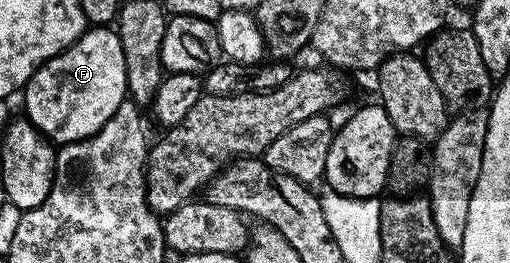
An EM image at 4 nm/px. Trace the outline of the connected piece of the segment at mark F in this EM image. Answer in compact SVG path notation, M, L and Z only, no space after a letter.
M91 27L72 46L44 62L25 86L25 117L49 141L68 145L91 138L127 99L125 52L111 27Z

